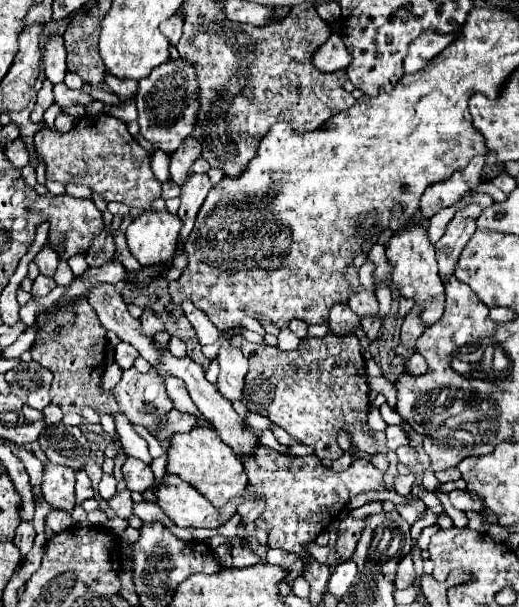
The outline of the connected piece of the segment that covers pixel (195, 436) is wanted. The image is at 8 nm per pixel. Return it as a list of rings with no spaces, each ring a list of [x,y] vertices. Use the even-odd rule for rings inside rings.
[[[196,426],[186,434],[174,434],[170,440],[168,450],[168,466],[166,472],[180,476],[184,482],[192,484],[200,494],[204,494],[216,508],[222,508],[232,498],[242,496],[248,484],[248,476],[244,474],[244,466],[240,456],[236,456],[224,442],[214,428]]]

